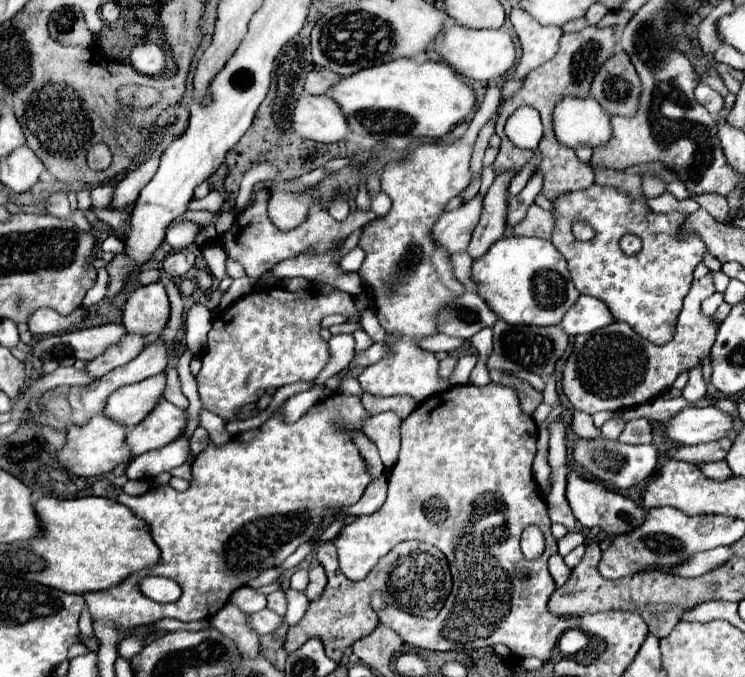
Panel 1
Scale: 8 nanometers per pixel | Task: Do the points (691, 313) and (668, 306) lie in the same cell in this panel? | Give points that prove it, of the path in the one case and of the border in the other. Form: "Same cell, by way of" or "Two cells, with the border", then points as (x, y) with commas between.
Two cells, with the border (661, 346), (666, 345), (666, 343), (669, 343), (674, 338), (677, 320), (683, 307), (683, 300), (690, 290), (693, 278)

